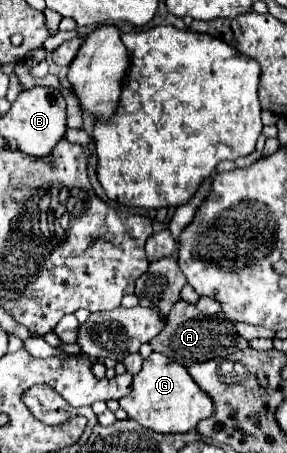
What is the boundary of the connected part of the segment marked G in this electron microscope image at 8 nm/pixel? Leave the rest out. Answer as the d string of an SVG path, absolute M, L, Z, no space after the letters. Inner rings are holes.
M153 352L143 362L141 372L133 378L131 394L123 396L119 404L129 414L131 420L161 434L167 434L167 432L179 434L179 432L195 430L197 424L205 418L211 418L215 410L213 400L207 398L205 392L193 382L187 368L158 352Z

